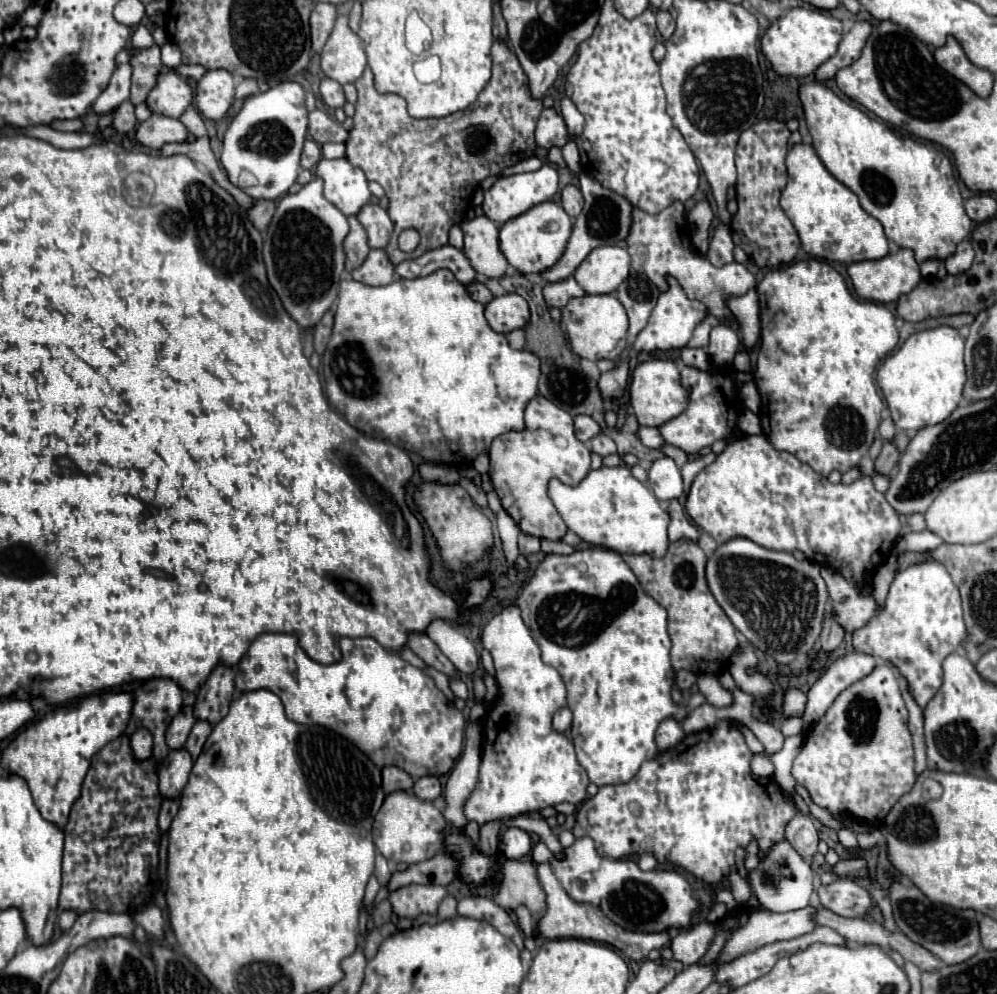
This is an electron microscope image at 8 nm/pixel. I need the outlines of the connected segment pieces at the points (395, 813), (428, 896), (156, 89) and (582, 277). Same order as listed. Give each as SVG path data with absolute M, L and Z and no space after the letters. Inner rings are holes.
M393 792L385 798L381 810L375 816L373 822L373 844L375 848L391 862L405 862L405 864L417 864L425 858L431 858L443 848L441 842L441 830L445 828L443 814L431 804L421 802L419 798L413 798L411 792Z
M409 884L391 892L389 902L393 912L401 918L415 918L419 914L435 914L439 902L447 896L445 886Z
M159 72L155 86L147 94L147 108L155 114L165 114L169 118L179 118L187 106L191 106L193 90L185 78L169 72Z
M621 246L595 248L575 270L575 280L587 294L611 294L629 276L631 258Z

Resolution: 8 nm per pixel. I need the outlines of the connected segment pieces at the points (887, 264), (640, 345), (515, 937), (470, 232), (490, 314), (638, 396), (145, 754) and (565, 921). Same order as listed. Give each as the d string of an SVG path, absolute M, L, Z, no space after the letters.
M901 248L897 254L887 254L885 258L879 258L879 260L855 262L847 268L847 274L859 298L871 300L871 302L883 302L883 304L897 302L901 294L913 290L921 280L919 264L913 258L913 250L905 250L905 248Z
M665 276L669 288L665 292L659 294L657 306L651 312L649 324L645 326L645 330L641 330L641 334L637 336L633 348L637 352L645 350L645 352L653 352L653 350L673 350L673 348L683 348L691 338L695 328L707 318L707 306L699 300L689 300L687 294L683 292L683 288L679 286L679 282L673 276Z
M469 896L469 898L461 898L457 902L457 914L459 916L467 916L467 918L475 918L475 920L485 920L489 922L493 928L497 928L503 936L507 936L509 940L513 940L513 944L523 950L523 938L517 930L517 926L511 922L511 918L507 916L507 912L491 898L483 898L483 896Z
M485 216L461 224L465 234L465 256L475 272L487 278L501 278L507 270L507 260L499 250L499 228Z
M505 294L493 298L485 306L485 318L493 330L499 334L509 334L517 328L525 328L529 322L529 306L519 294Z
M647 360L639 364L631 374L629 404L639 426L663 426L671 418L679 416L687 406L687 390L679 382L679 370L671 360Z
M139 728L131 734L131 750L135 760L147 760L151 756L151 748L153 748L153 736L149 734L149 730Z
M549 862L537 864L537 874L539 874L539 882L547 894L547 912L541 916L539 920L539 932L543 938L555 940L555 938L581 938L581 940L593 940L593 942L605 942L615 946L617 950L621 950L623 954L627 954L631 960L645 960L647 954L655 948L663 948L671 936L667 930L663 932L629 932L623 926L615 924L613 920L609 920L597 906L593 904L585 904L585 902L575 902L565 888L561 886L561 882L557 880L557 876L553 874L553 868Z

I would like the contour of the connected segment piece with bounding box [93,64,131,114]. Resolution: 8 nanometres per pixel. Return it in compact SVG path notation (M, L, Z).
M121 64L113 72L109 86L95 100L93 110L97 114L109 114L111 110L115 110L121 102L125 102L129 98L129 86L131 86L131 66Z

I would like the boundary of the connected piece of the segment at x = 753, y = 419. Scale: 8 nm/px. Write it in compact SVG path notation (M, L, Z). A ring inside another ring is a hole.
M745 412L745 416L741 416L739 430L745 432L745 434L759 434L759 432L761 432L759 418L757 418L755 414L751 414L751 412Z

